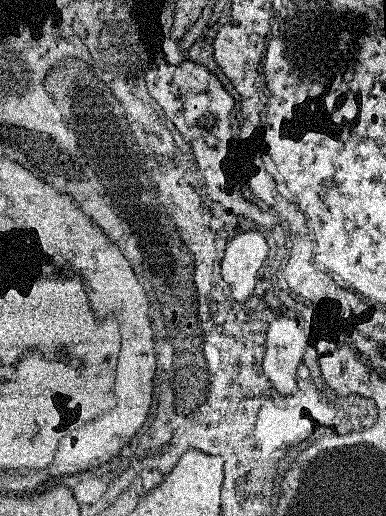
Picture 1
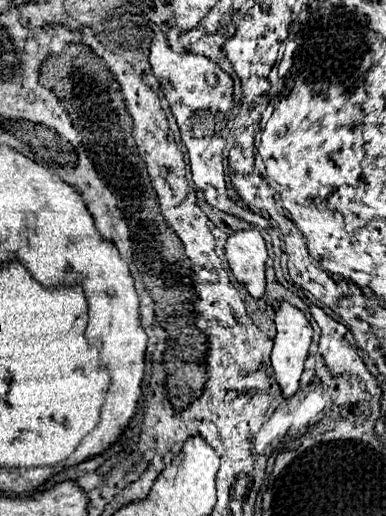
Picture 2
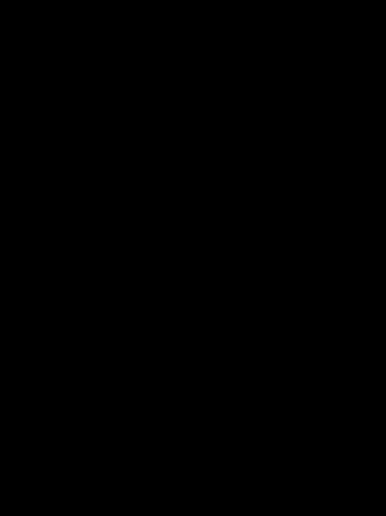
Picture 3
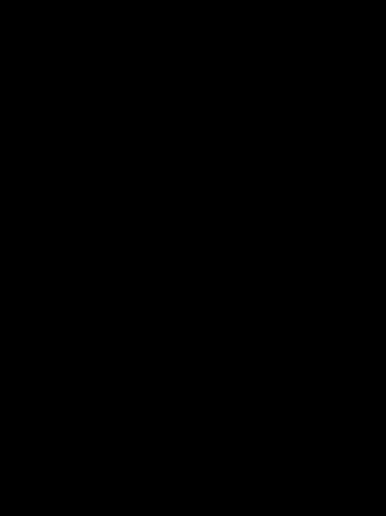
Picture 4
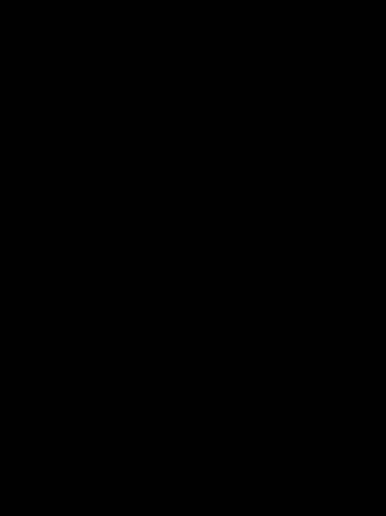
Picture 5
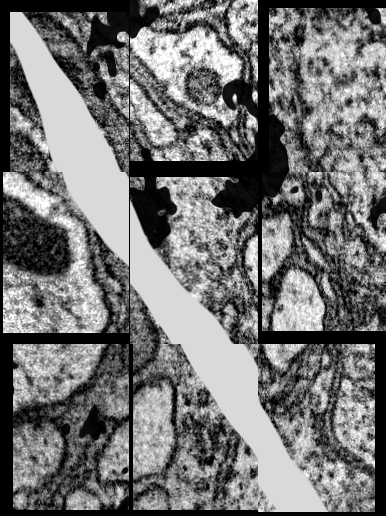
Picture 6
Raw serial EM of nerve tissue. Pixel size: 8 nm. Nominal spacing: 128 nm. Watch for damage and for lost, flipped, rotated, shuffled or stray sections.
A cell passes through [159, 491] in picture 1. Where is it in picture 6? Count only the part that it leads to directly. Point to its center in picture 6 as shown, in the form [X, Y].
[142, 441]

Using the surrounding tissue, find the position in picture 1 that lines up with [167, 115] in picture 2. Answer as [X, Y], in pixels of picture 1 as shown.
[164, 118]

